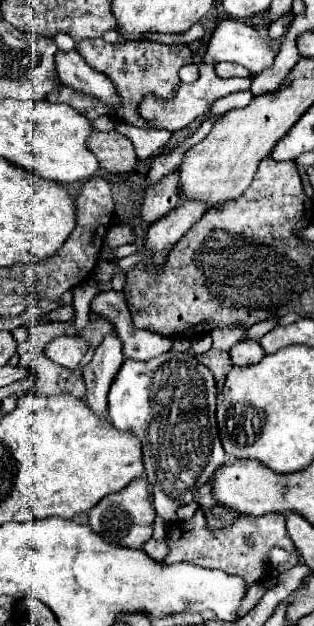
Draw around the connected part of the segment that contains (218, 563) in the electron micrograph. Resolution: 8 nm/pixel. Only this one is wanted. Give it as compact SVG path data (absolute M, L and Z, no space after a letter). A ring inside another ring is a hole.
M198 510L190 520L172 524L168 528L168 536L166 536L166 544L168 544L168 556L164 558L162 564L174 564L174 562L194 562L198 566L206 566L206 568L220 568L220 570L228 570L228 574L236 574L240 576L246 586L250 586L252 582L262 580L268 570L270 570L270 550L272 548L284 548L290 554L298 554L294 542L290 540L286 526L284 526L284 516L278 512L254 518L254 516L240 516L230 528L220 530L216 534L208 532L208 524L204 514Z

